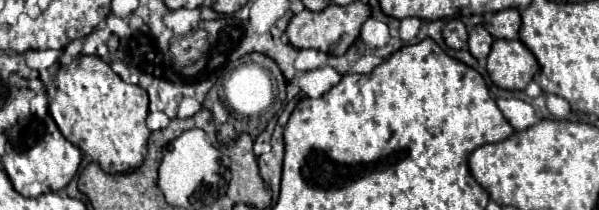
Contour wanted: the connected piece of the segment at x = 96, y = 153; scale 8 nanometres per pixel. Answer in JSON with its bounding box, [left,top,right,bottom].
[49,56,150,174]

